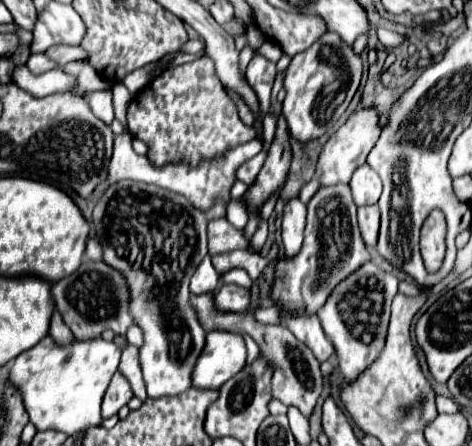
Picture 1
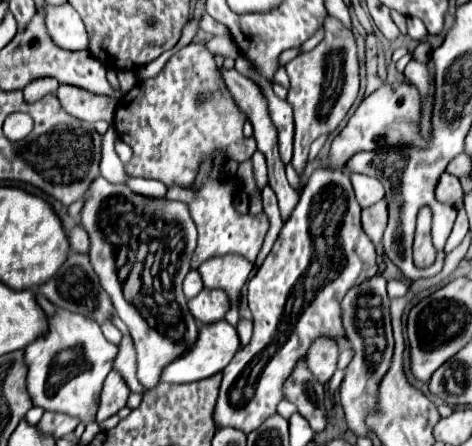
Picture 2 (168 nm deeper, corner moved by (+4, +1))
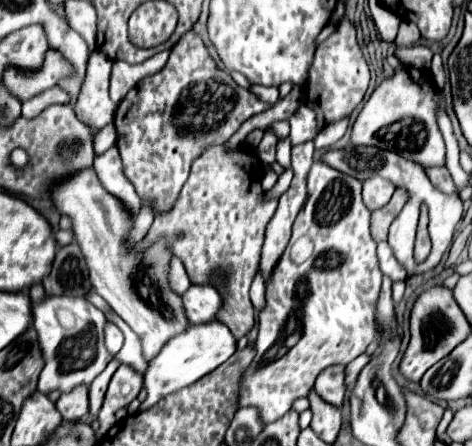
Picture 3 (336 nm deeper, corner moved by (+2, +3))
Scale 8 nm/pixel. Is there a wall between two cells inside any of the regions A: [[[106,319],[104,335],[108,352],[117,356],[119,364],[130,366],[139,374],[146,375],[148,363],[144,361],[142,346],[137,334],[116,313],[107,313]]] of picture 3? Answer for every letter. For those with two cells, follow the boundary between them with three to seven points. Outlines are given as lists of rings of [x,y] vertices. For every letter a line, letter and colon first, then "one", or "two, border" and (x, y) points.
A: two, border (107, 321), (113, 321), (123, 336), (117, 356)

